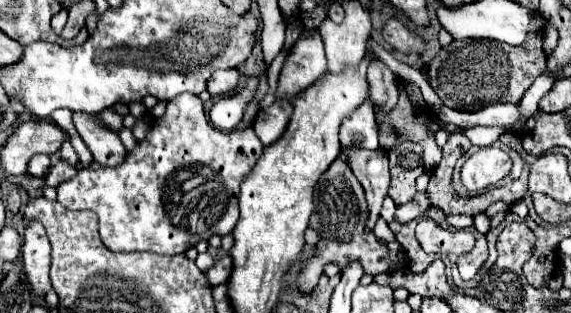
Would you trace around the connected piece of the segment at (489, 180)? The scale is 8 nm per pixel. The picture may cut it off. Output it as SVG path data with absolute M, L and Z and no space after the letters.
M497 145L481 147L475 151L461 169L461 181L469 191L483 191L507 177L511 169L509 155Z

